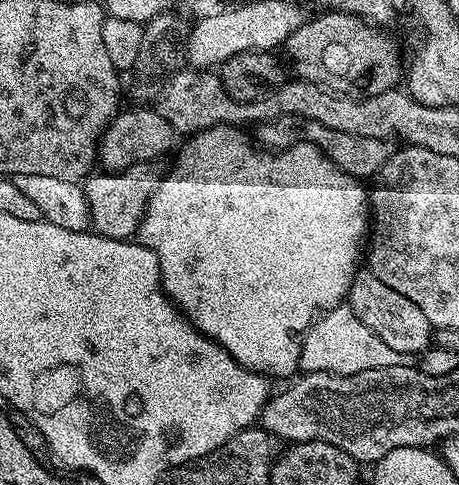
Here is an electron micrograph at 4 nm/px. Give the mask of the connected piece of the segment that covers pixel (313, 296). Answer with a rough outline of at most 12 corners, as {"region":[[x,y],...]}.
{"region":[[191,135],[138,241],[269,379],[347,299],[370,194],[312,142]]}

